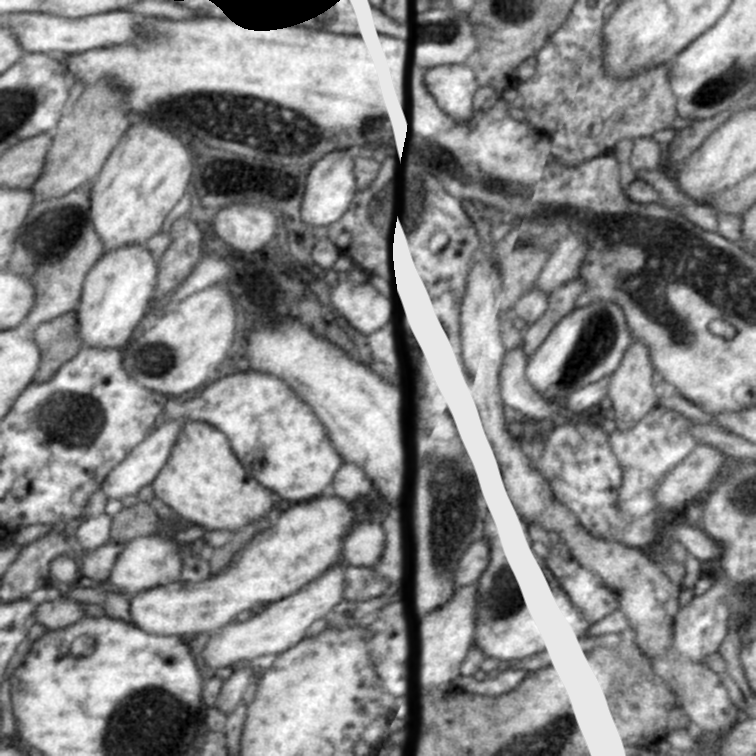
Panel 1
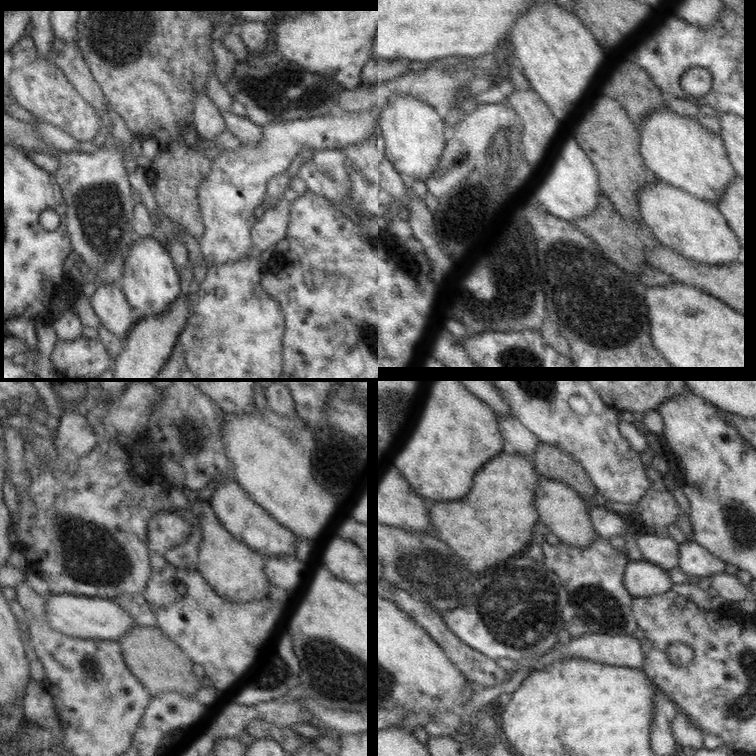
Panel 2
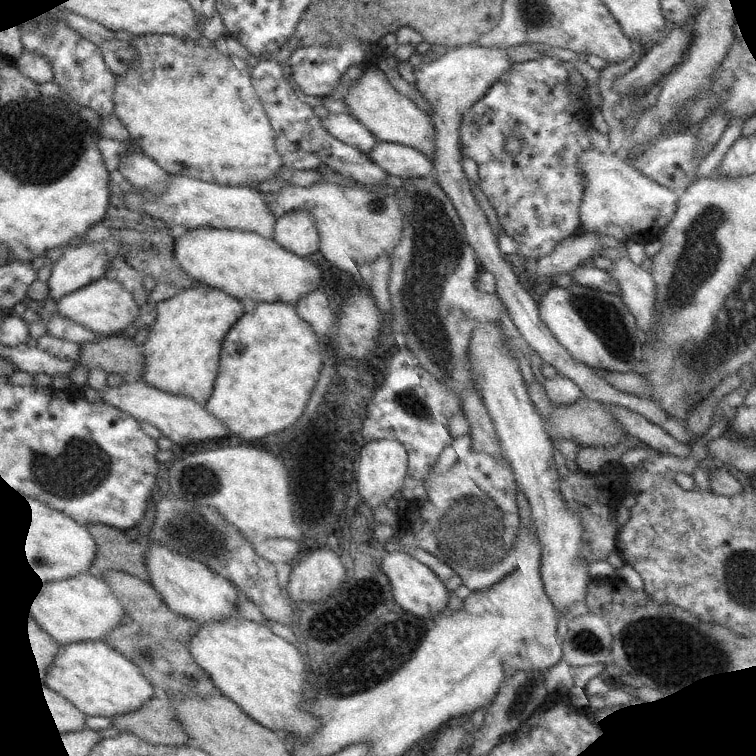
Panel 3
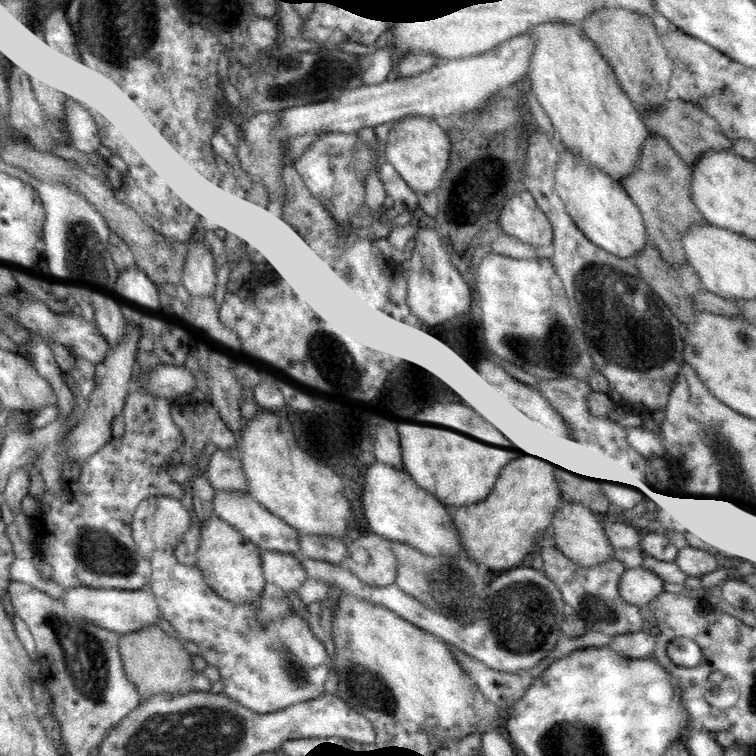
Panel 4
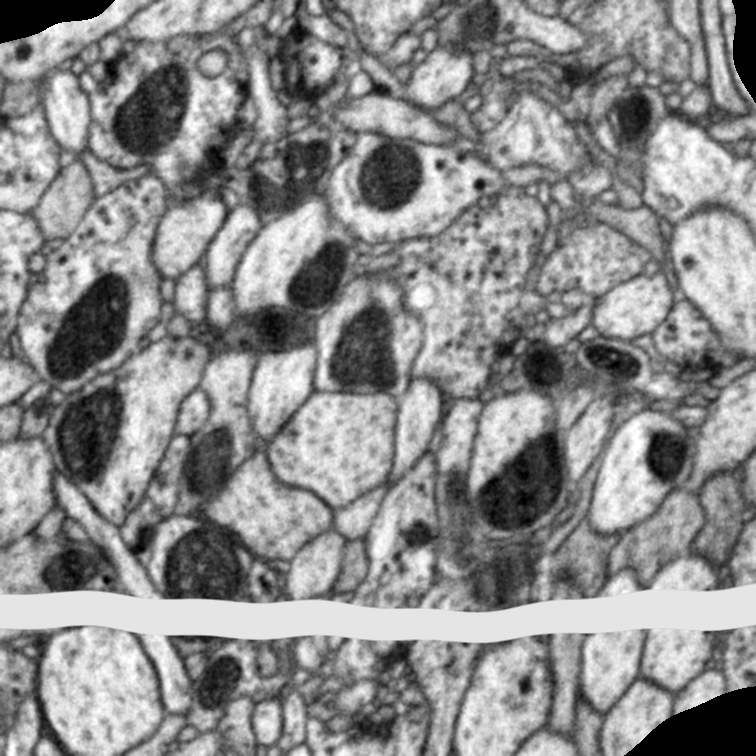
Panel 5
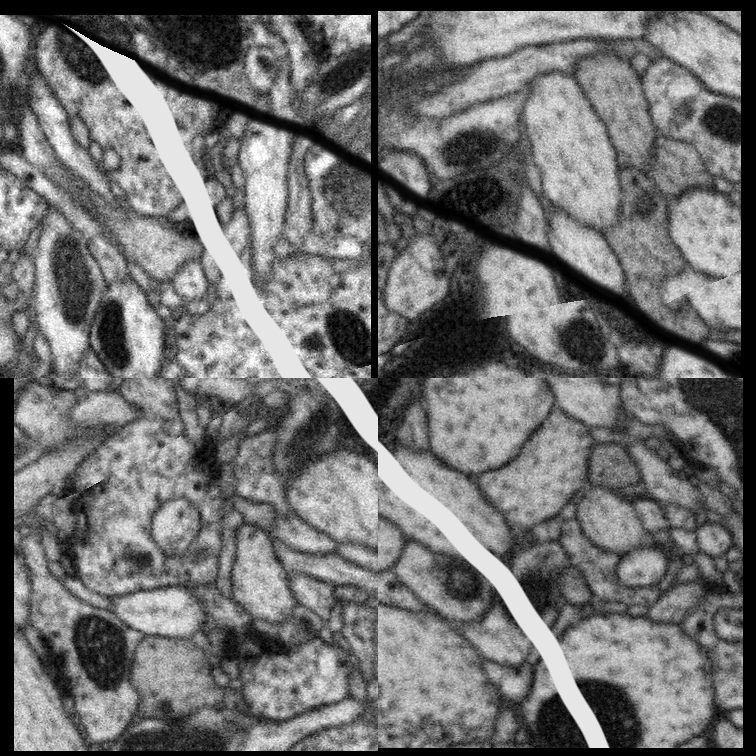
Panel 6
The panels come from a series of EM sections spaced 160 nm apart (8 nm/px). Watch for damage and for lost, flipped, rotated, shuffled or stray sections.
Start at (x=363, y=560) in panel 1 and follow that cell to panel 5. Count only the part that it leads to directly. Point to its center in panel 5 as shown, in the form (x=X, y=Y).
(x=194, y=410)

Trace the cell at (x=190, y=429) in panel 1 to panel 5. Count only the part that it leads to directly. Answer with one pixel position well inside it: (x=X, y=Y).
(x=273, y=521)

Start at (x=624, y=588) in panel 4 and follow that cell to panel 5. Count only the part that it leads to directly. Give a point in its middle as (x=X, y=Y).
(x=266, y=720)

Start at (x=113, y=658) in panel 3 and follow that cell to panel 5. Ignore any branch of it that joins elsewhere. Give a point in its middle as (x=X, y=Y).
(x=679, y=643)

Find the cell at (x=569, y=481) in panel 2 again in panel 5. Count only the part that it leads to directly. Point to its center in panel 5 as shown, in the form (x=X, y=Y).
(x=354, y=565)

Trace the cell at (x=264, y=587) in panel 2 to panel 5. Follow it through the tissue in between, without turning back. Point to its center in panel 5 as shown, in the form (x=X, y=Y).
(x=181, y=235)

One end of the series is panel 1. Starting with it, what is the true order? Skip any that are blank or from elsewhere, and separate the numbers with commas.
1, 3, 6, 4, 2, 5

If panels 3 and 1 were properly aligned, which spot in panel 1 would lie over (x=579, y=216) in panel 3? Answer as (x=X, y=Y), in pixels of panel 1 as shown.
(x=615, y=445)

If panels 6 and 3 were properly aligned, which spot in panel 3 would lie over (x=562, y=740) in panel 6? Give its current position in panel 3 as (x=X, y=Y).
(x=59, y=119)

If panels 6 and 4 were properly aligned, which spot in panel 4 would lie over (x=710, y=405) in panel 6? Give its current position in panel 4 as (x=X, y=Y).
(x=700, y=441)

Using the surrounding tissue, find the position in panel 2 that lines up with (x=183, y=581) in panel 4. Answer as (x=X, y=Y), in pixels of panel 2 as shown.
(x=191, y=596)

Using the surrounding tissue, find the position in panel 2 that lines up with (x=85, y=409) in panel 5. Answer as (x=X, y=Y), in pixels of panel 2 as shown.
(x=315, y=666)

